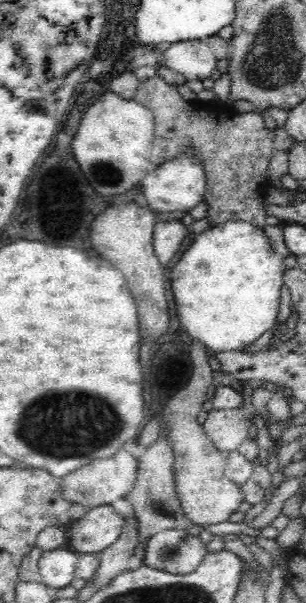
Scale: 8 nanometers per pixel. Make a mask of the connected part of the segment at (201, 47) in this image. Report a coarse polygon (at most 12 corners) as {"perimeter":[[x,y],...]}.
{"perimeter":[[206,40],[170,43],[162,64],[195,81],[217,75]]}

